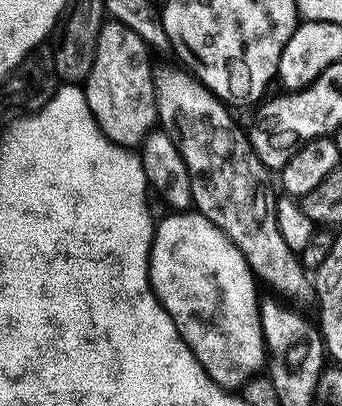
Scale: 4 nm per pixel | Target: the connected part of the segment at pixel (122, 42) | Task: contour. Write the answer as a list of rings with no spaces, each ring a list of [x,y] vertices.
[[[105,20],[98,31],[98,47],[94,51],[94,67],[82,88],[90,103],[90,111],[110,140],[125,147],[136,147],[157,124],[156,96],[152,82],[153,62],[148,62],[149,46],[130,27],[118,21]]]

